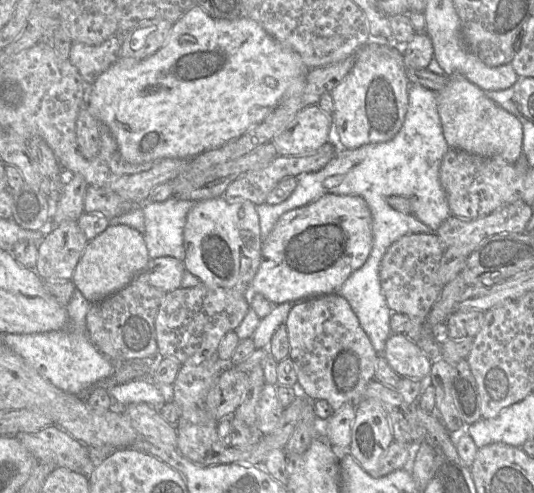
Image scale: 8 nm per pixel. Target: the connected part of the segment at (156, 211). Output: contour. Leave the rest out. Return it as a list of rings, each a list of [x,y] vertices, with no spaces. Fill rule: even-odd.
[[[170,197],[161,202],[138,203],[145,217],[143,236],[151,259],[170,256],[184,262],[186,217],[197,201]]]

